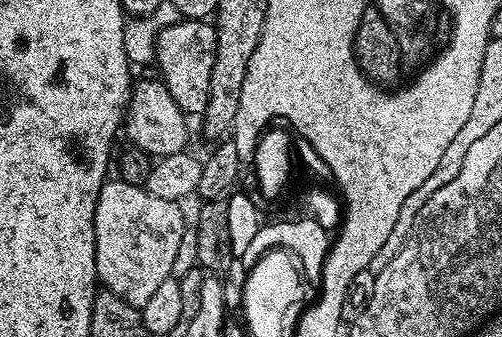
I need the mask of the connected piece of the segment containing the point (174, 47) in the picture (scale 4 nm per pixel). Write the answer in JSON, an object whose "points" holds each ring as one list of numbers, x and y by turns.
{"points":[[180,17,169,29,163,29,157,37,155,63,163,83,173,93,173,101,188,117,202,116,209,105,209,80,213,77,213,61,217,61,217,33,214,22,207,19]]}

